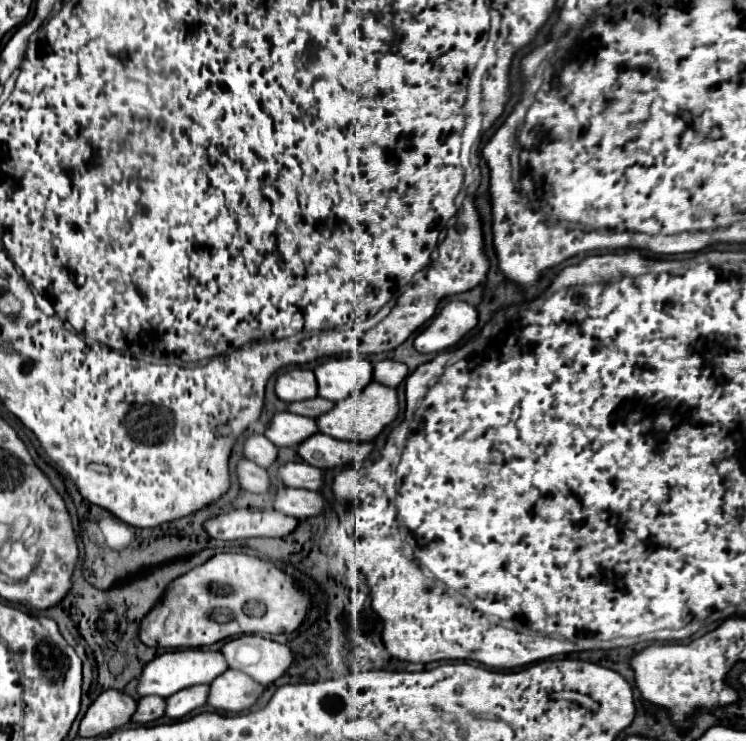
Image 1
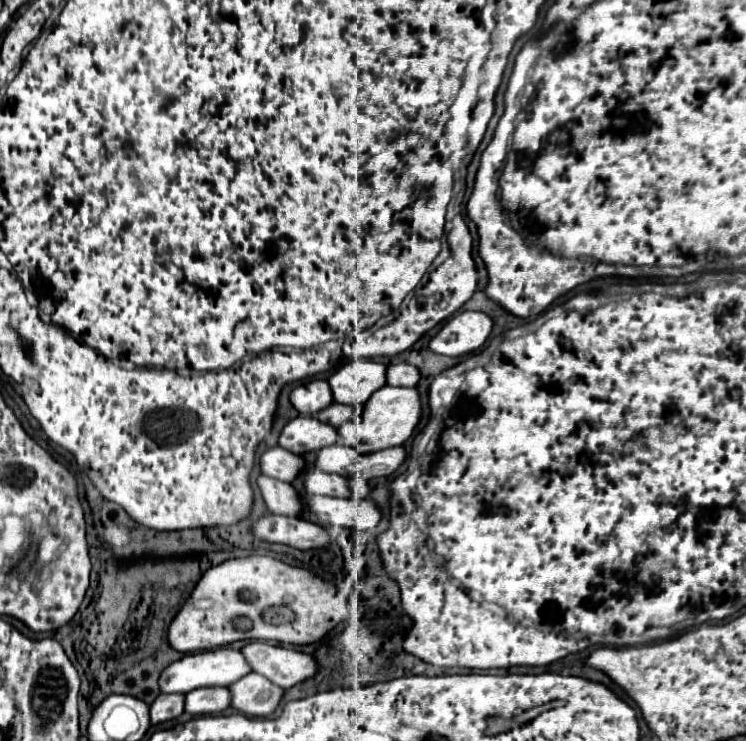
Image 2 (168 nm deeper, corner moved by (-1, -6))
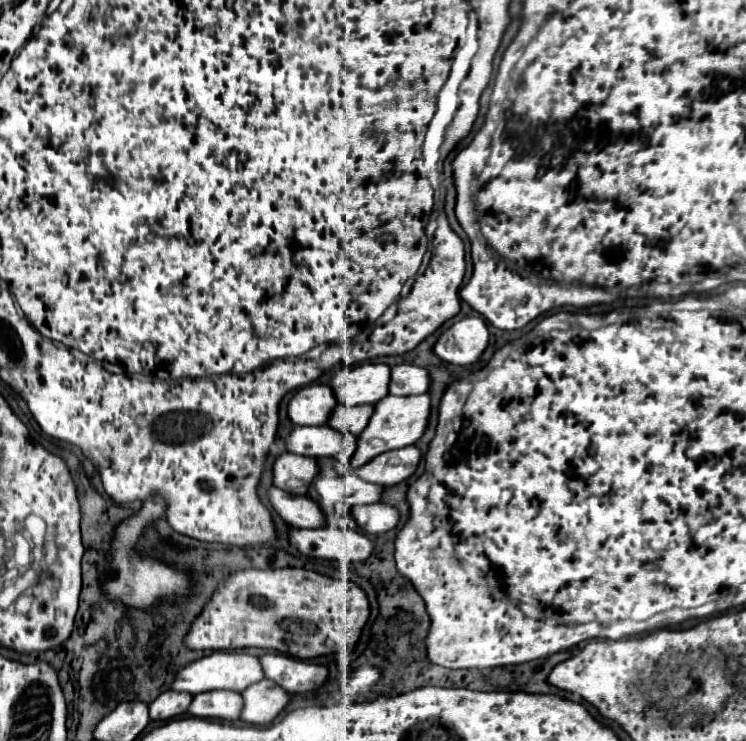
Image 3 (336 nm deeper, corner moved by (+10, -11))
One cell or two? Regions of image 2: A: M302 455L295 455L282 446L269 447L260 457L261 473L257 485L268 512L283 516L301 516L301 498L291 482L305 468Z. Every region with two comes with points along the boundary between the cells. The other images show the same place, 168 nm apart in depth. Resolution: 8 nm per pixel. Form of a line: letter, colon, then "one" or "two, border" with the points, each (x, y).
A: two, border (262, 475), (269, 475), (290, 483)

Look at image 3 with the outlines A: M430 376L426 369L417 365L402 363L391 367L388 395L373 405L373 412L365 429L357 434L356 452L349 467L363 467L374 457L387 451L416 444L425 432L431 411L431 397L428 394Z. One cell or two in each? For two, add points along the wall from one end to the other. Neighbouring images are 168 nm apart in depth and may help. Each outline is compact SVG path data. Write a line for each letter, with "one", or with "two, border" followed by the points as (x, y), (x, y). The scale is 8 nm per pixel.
A: two, border (426, 393), (421, 392), (408, 395), (388, 394)

